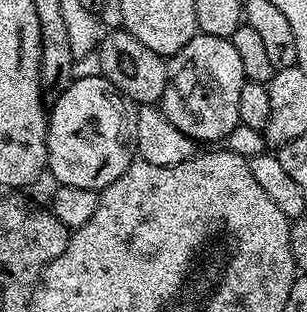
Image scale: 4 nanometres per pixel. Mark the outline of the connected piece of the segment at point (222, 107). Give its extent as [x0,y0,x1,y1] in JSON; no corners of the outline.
[158,32,246,144]

